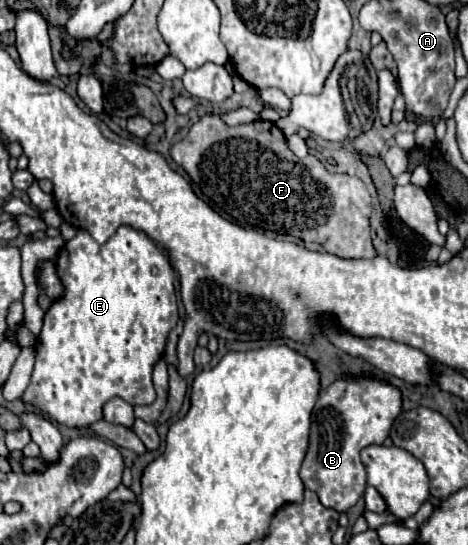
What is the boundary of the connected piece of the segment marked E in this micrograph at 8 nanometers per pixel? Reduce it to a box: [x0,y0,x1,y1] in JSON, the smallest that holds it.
[21,226,179,428]

